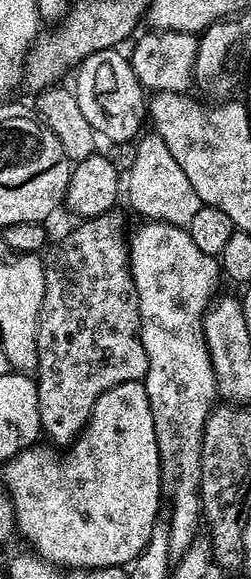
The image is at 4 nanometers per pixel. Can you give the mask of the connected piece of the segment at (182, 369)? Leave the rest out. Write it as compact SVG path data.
M150 220L144 221L142 224L144 226L141 227L135 235L130 235L129 238L131 275L135 281L135 291L137 292L137 300L139 301L139 335L141 336L141 344L145 348L145 356L149 356L149 368L147 369L145 385L147 388L147 395L149 396L149 408L153 408L153 428L157 432L159 473L163 476L163 484L169 491L169 494L171 490L171 519L166 519L165 525L169 532L169 548L171 549L172 555L178 556L184 554L189 548L189 544L197 537L201 530L201 503L199 500L201 440L203 439L205 420L209 416L209 412L217 404L215 373L213 372L213 364L211 363L211 353L207 351L207 345L203 339L203 315L216 297L217 291L215 291L215 289L219 286L219 278L221 279L221 262L216 255L201 252L201 248L197 248L197 244L193 244L193 240L188 236L186 229L182 226L174 226L171 223Z

